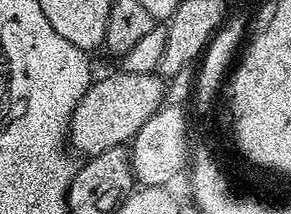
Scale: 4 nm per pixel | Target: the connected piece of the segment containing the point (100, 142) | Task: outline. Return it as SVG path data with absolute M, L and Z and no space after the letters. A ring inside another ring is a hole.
M116 70L113 76L97 79L86 90L78 102L68 126L70 144L85 157L91 158L102 154L108 148L127 145L133 136L146 126L146 122L165 103L165 81L156 74L130 74Z

